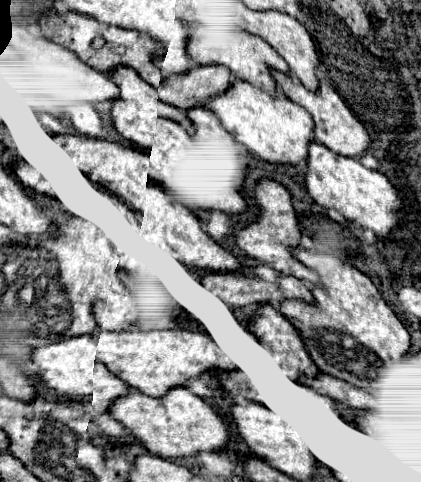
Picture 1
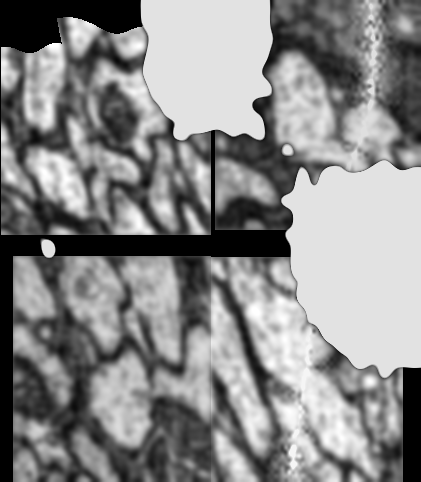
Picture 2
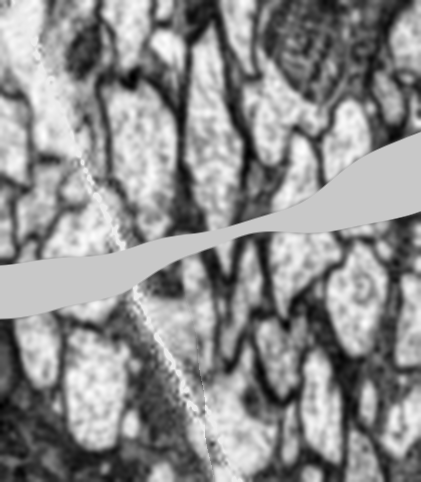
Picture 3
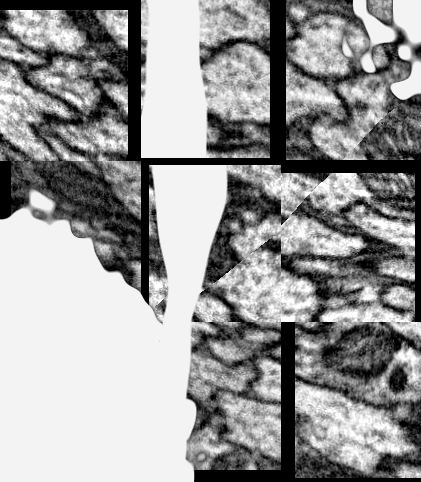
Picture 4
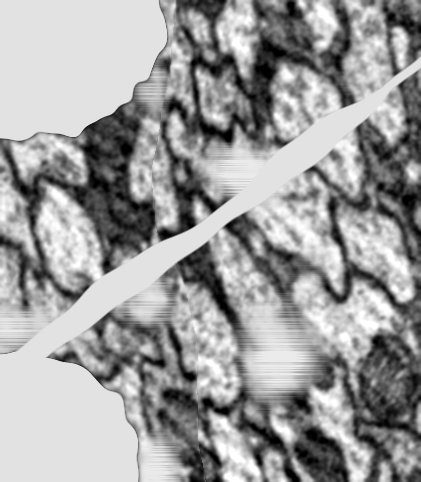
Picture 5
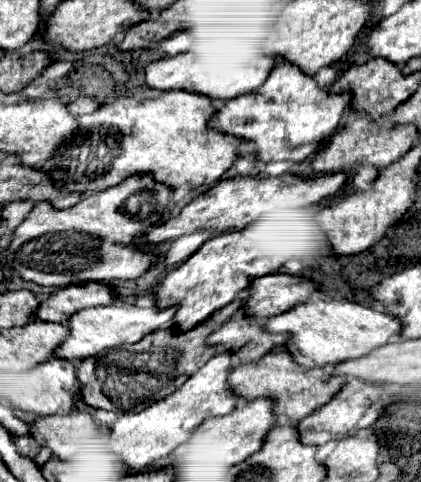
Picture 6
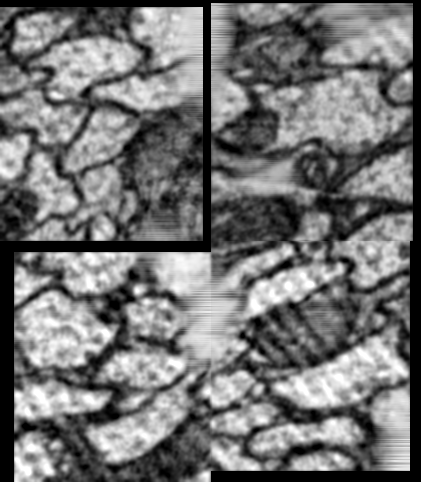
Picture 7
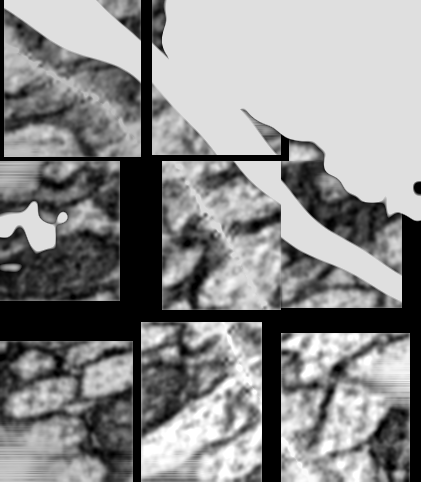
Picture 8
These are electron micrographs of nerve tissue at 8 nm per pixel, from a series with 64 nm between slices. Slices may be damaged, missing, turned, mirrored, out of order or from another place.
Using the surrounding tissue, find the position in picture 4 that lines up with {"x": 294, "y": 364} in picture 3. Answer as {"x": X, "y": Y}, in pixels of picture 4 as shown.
{"x": 85, "y": 71}

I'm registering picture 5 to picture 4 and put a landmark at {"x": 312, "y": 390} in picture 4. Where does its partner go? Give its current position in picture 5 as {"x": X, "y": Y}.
{"x": 142, "y": 425}

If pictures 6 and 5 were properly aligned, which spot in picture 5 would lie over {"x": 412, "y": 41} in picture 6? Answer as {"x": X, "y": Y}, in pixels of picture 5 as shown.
{"x": 222, "y": 20}

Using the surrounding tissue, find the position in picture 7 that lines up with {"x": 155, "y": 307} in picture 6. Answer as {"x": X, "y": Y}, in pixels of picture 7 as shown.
{"x": 319, "y": 264}

